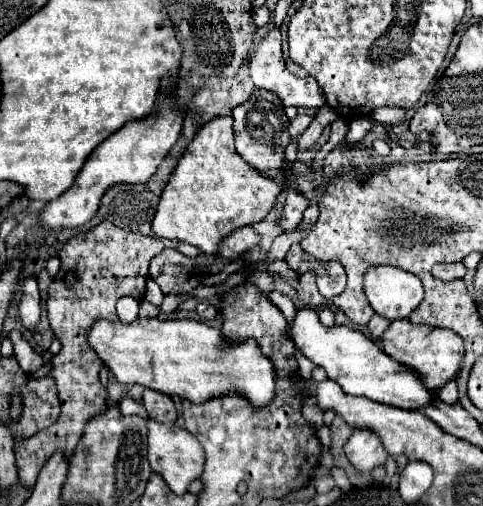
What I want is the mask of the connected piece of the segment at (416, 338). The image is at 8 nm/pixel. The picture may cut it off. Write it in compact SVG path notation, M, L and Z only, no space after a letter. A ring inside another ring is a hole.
M396 319L390 323L382 337L382 347L386 355L416 373L424 381L424 387L428 387L432 393L436 393L448 381L456 381L464 359L464 343L454 331L436 329L430 325L414 325L408 319Z

